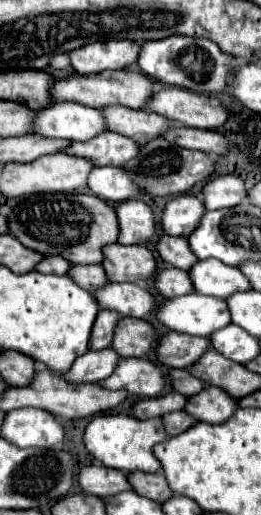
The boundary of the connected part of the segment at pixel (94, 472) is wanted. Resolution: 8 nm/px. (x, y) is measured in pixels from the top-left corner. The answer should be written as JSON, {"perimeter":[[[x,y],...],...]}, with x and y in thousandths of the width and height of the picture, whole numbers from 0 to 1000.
{"perimeter":[[[360,901],[307,913],[299,936],[330,959],[360,959],[383,967],[506,951],[483,917],[406,905],[360,905]]]}

